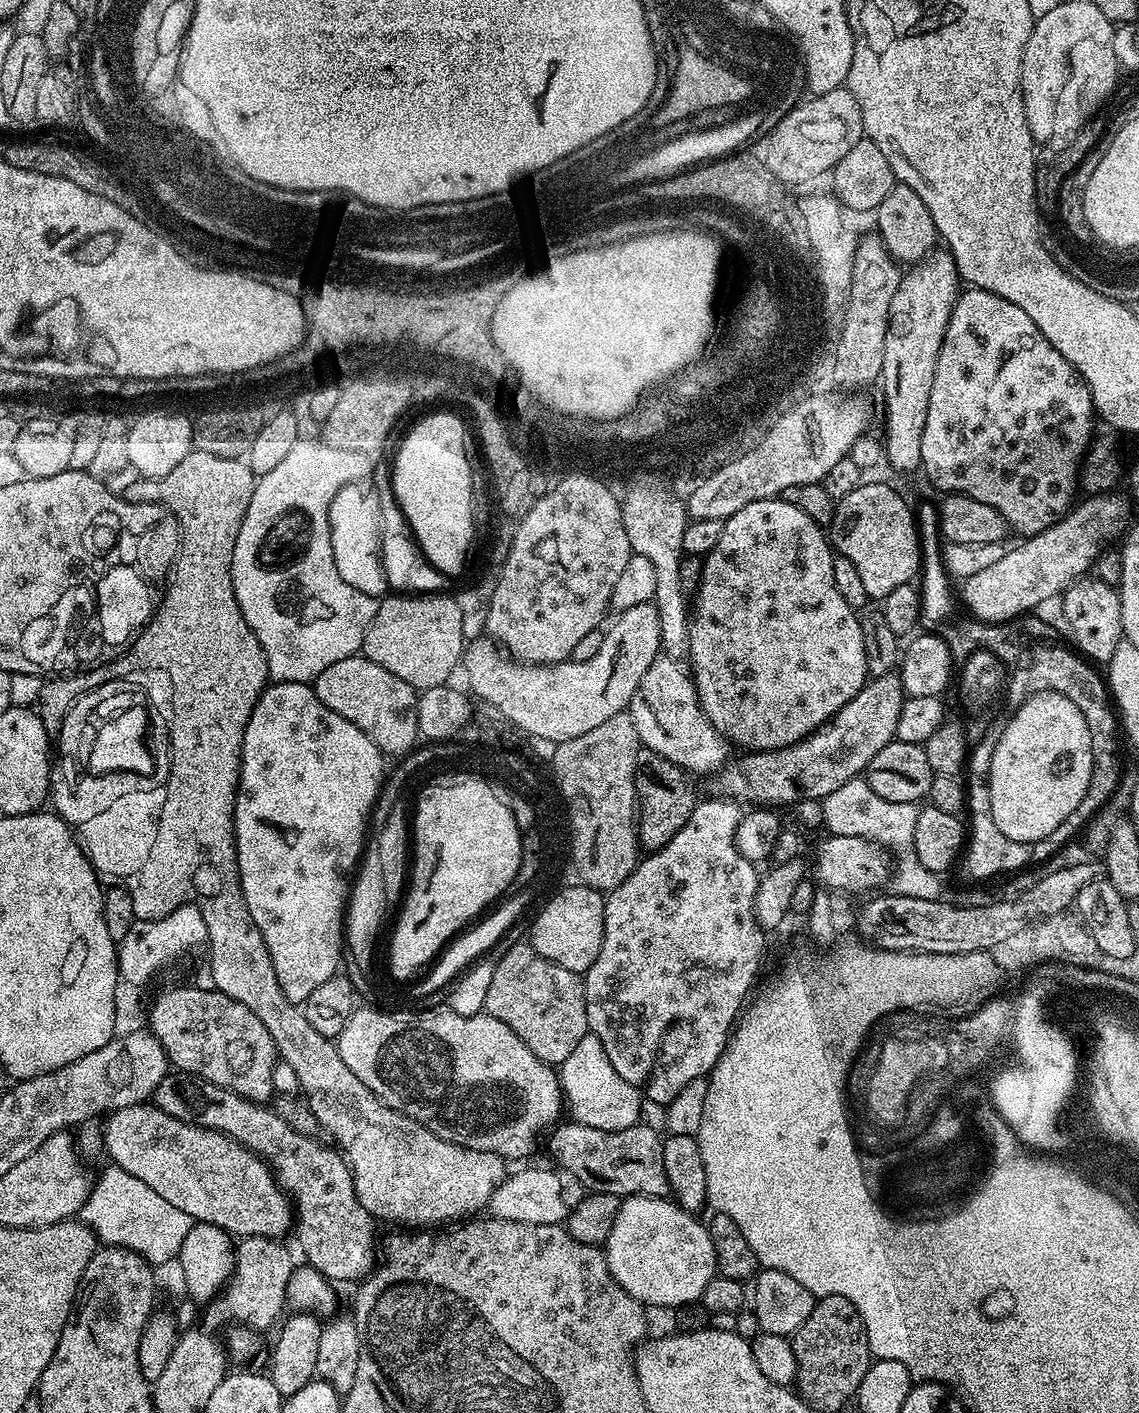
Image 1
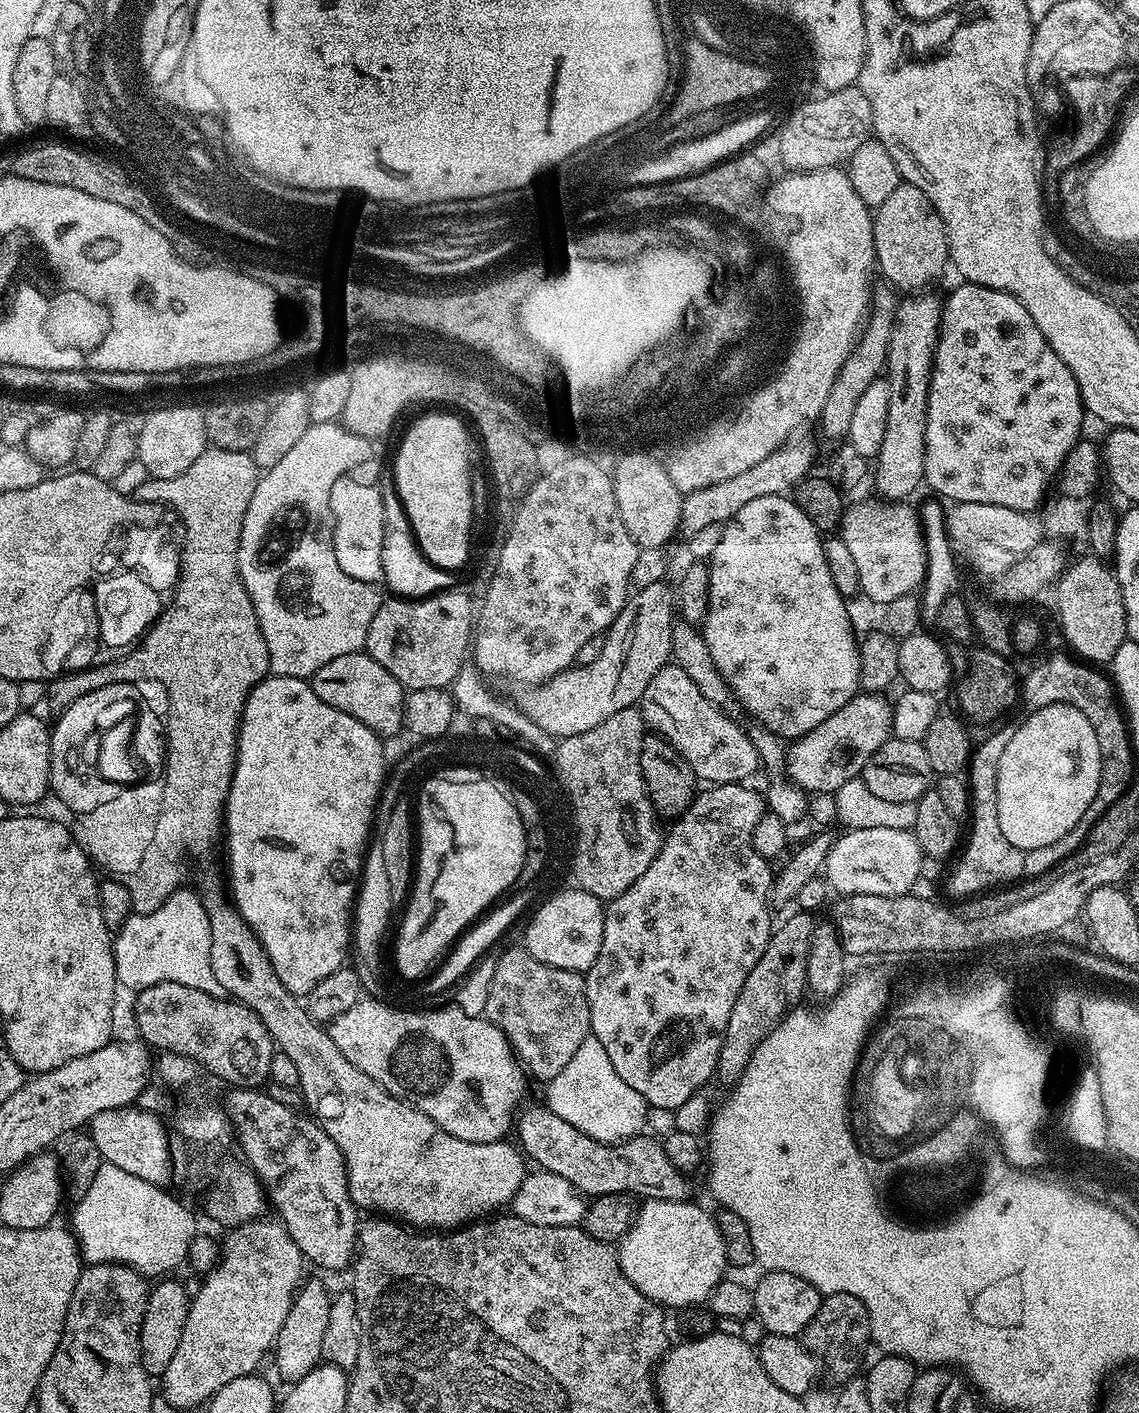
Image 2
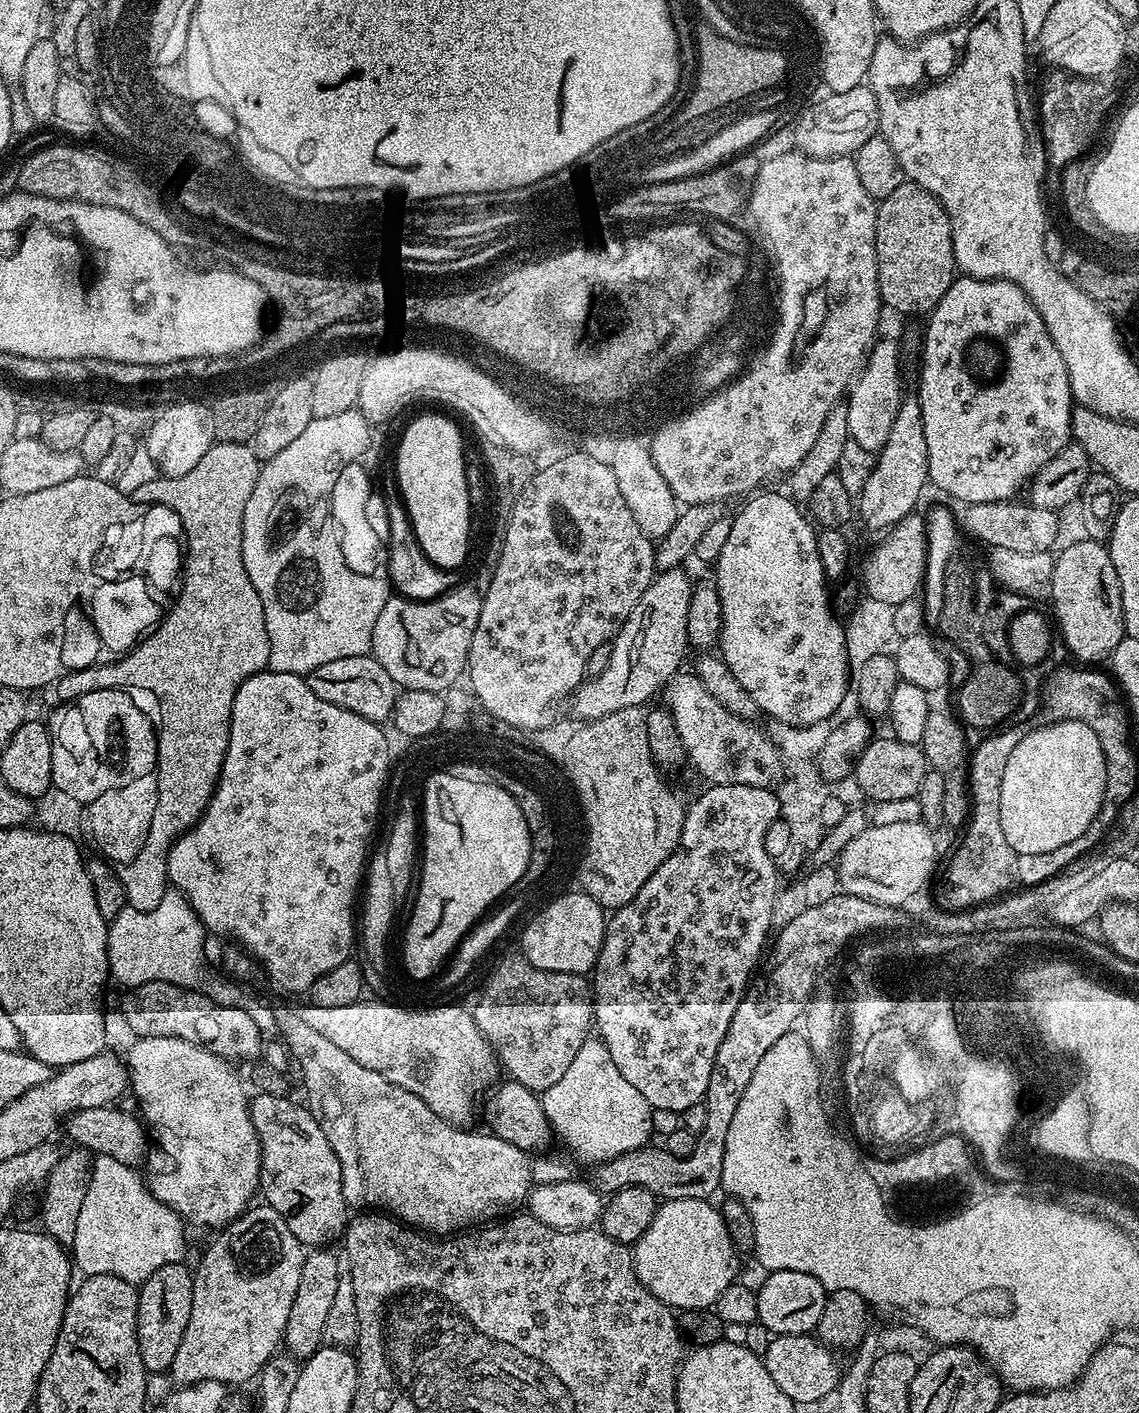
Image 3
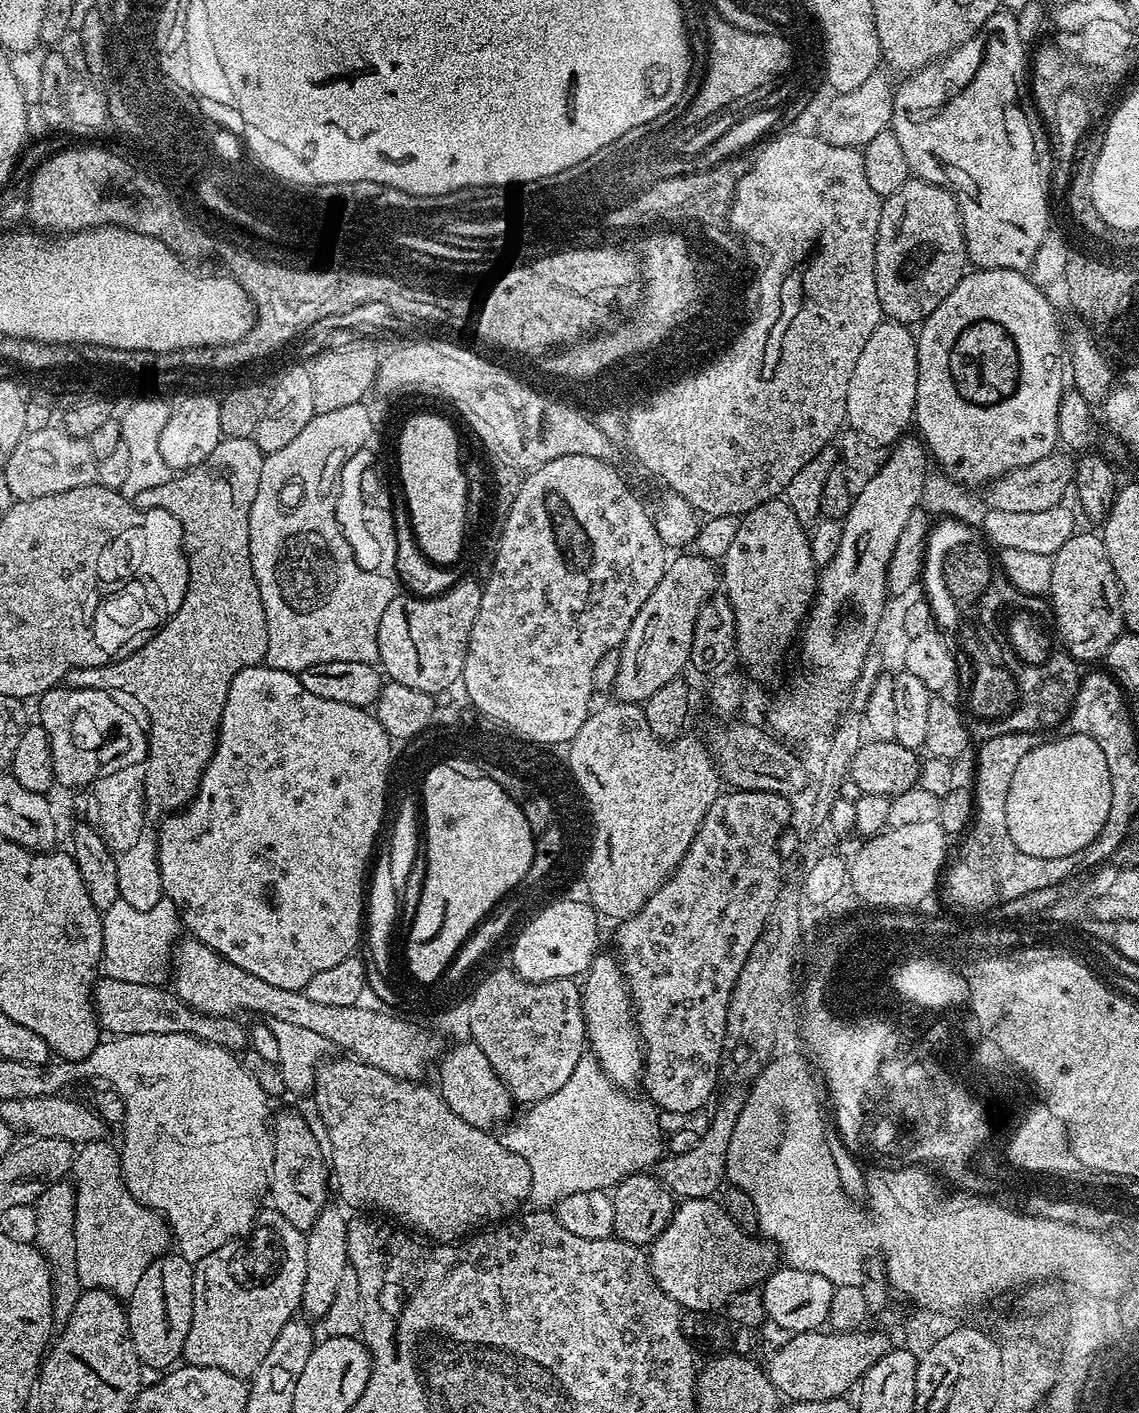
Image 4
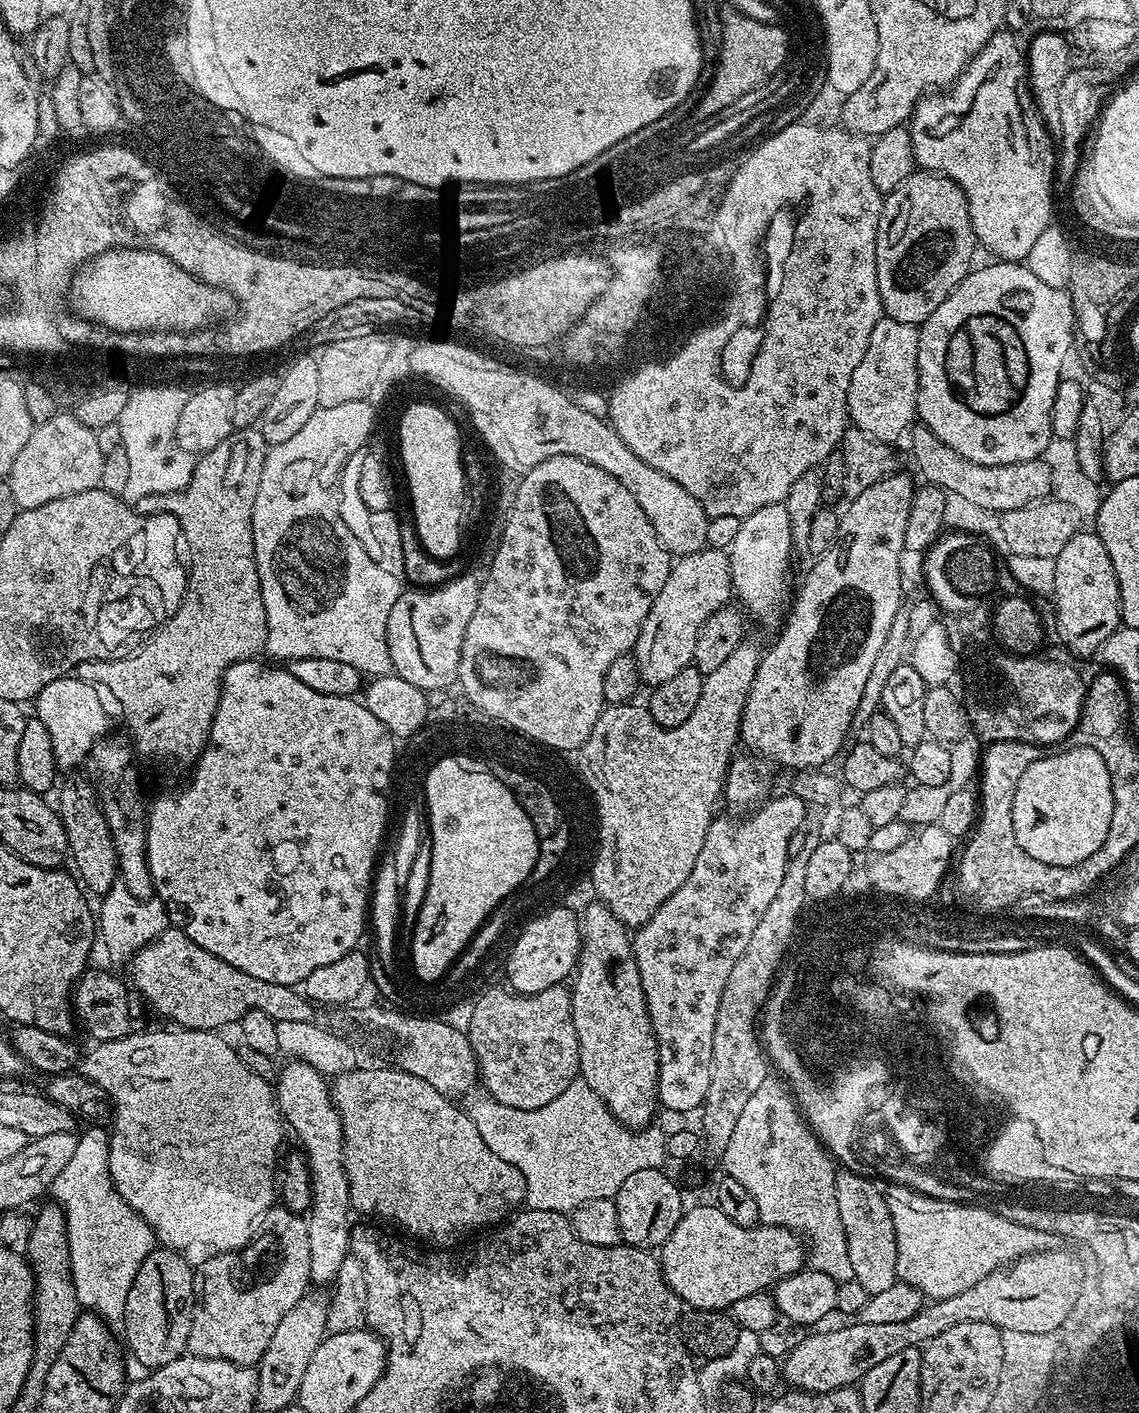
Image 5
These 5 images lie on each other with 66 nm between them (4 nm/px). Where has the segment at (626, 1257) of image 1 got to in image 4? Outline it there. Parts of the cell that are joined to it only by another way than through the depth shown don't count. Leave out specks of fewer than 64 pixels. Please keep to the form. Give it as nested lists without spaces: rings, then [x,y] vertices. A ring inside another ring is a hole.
[[[681,1199],[666,1230],[648,1252],[658,1286],[681,1309],[692,1314],[708,1314],[723,1309],[732,1296],[759,1285],[778,1264],[778,1252],[767,1239],[743,1232],[715,1199]]]

